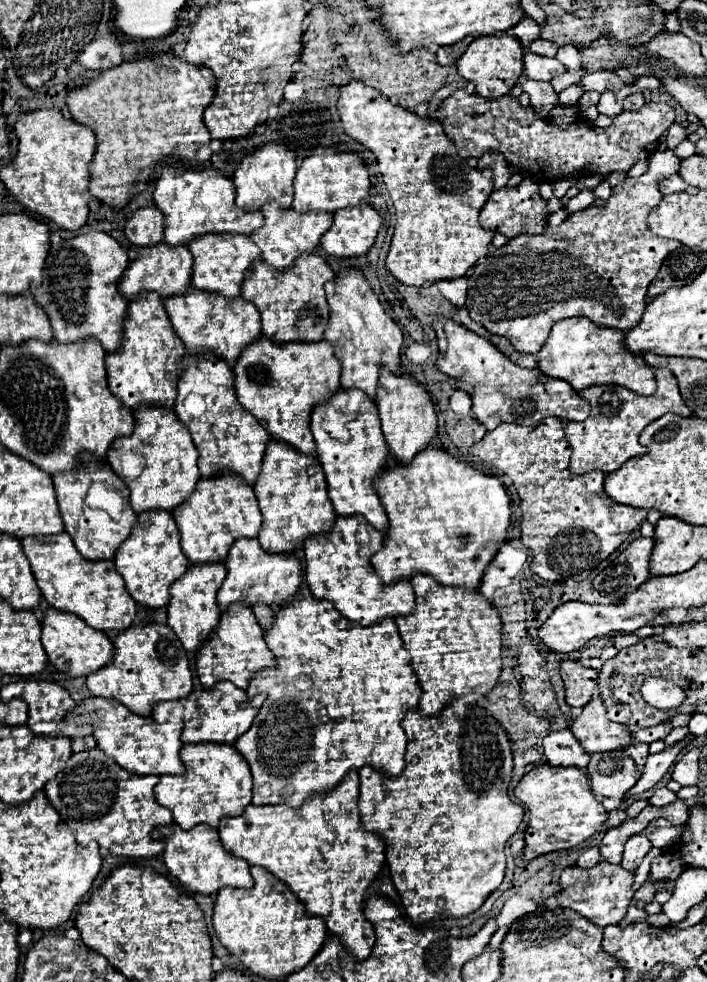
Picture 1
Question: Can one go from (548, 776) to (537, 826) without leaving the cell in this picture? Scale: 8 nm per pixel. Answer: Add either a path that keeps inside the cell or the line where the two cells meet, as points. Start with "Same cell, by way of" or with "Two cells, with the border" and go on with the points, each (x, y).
Same cell, by way of (533, 819)

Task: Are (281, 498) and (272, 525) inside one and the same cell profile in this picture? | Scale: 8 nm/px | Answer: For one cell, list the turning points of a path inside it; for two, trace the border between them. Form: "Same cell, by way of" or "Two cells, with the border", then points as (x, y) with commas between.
Same cell, by way of (273, 512)

